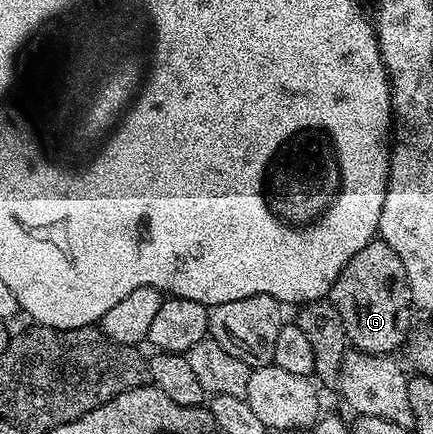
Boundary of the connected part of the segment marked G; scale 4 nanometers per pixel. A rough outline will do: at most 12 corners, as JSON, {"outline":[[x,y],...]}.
{"outline":[[356,249],[330,299],[353,349],[392,356],[413,331],[402,258]]}

